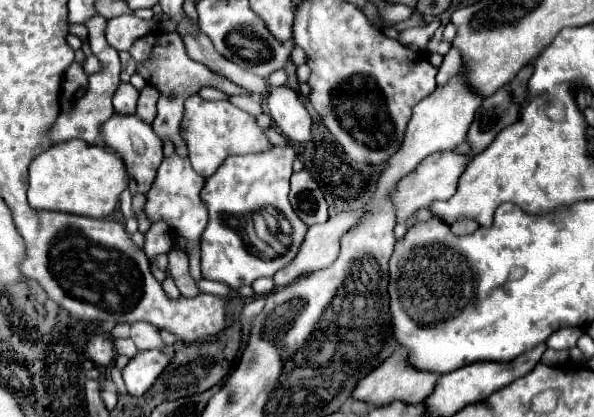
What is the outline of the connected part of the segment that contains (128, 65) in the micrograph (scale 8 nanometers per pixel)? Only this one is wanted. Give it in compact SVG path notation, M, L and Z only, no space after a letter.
M120 53L120 61L122 61L122 81L128 81L130 75L136 71L136 61L132 59L130 53Z

